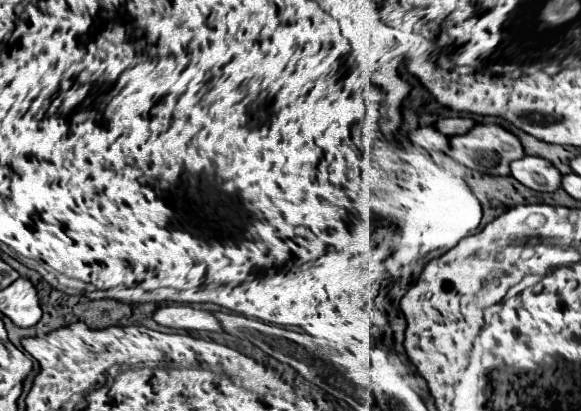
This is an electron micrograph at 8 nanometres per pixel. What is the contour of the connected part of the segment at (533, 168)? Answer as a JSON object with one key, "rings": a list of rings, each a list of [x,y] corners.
{"rings":[[[526,155],[522,159],[516,159],[510,163],[512,177],[516,177],[522,185],[534,189],[534,191],[556,191],[560,189],[562,173],[554,167],[554,163],[548,163],[548,159]]]}

